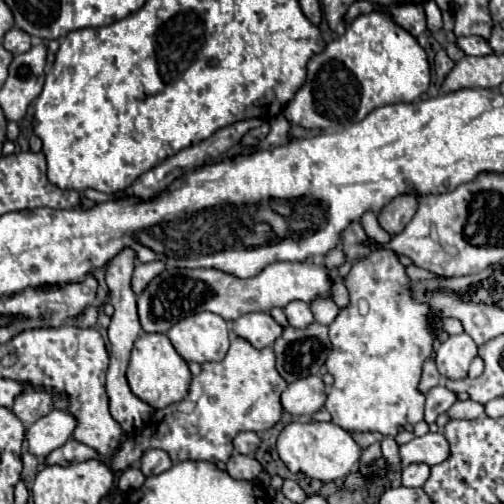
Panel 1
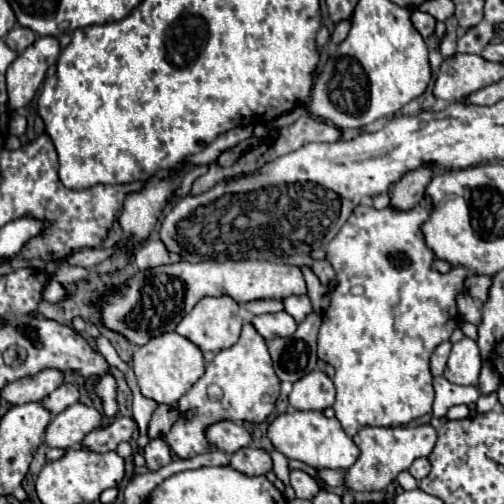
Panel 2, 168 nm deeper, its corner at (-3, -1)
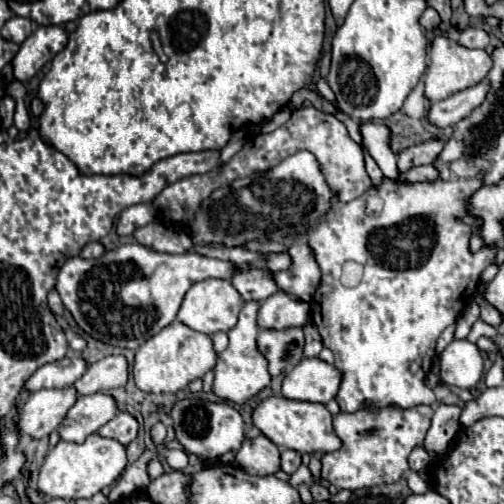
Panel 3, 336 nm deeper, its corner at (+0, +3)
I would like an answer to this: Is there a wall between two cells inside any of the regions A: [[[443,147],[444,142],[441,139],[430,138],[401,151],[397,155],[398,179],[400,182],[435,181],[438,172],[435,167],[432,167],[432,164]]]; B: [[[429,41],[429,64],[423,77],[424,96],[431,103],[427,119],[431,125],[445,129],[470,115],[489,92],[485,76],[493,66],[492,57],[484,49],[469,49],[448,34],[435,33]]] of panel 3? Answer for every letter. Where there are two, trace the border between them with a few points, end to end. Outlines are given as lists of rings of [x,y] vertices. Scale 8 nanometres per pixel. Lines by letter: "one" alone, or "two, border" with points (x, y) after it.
A: two, border (431, 164), (418, 164), (398, 171)
B: two, border (484, 80), (457, 91), (431, 103)

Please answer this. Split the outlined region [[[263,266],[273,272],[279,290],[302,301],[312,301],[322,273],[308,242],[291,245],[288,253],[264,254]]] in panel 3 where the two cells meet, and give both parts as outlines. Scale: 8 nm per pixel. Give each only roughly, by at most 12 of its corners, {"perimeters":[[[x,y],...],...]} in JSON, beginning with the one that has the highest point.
{"perimeters":[[[307,243],[291,245],[291,264],[273,272],[279,290],[312,301],[322,273]],[[288,253],[264,254],[263,266],[272,272],[291,264]]]}

